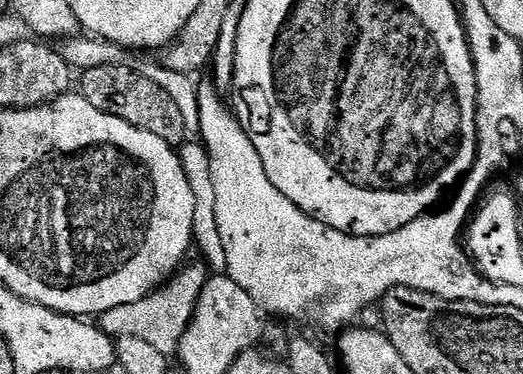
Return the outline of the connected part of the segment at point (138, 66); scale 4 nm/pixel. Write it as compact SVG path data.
M74 35L68 37L64 40L62 53L65 57L65 61L68 62L70 66L77 71L84 71L87 69L94 69L95 67L101 66L115 66L115 67L130 67L131 70L135 71L139 75L143 75L144 78L151 80L153 83L158 83L169 95L171 95L171 99L179 103L179 111L183 114L183 119L185 123L186 132L188 134L196 134L200 129L199 123L199 101L198 101L198 80L194 74L183 73L179 71L172 70L167 67L162 62L155 62L151 59L147 59L145 55L139 54L134 50L130 50L123 45L119 45L114 43L111 40L105 40L102 37L93 37L91 35L85 35L85 38L81 39L81 36Z

